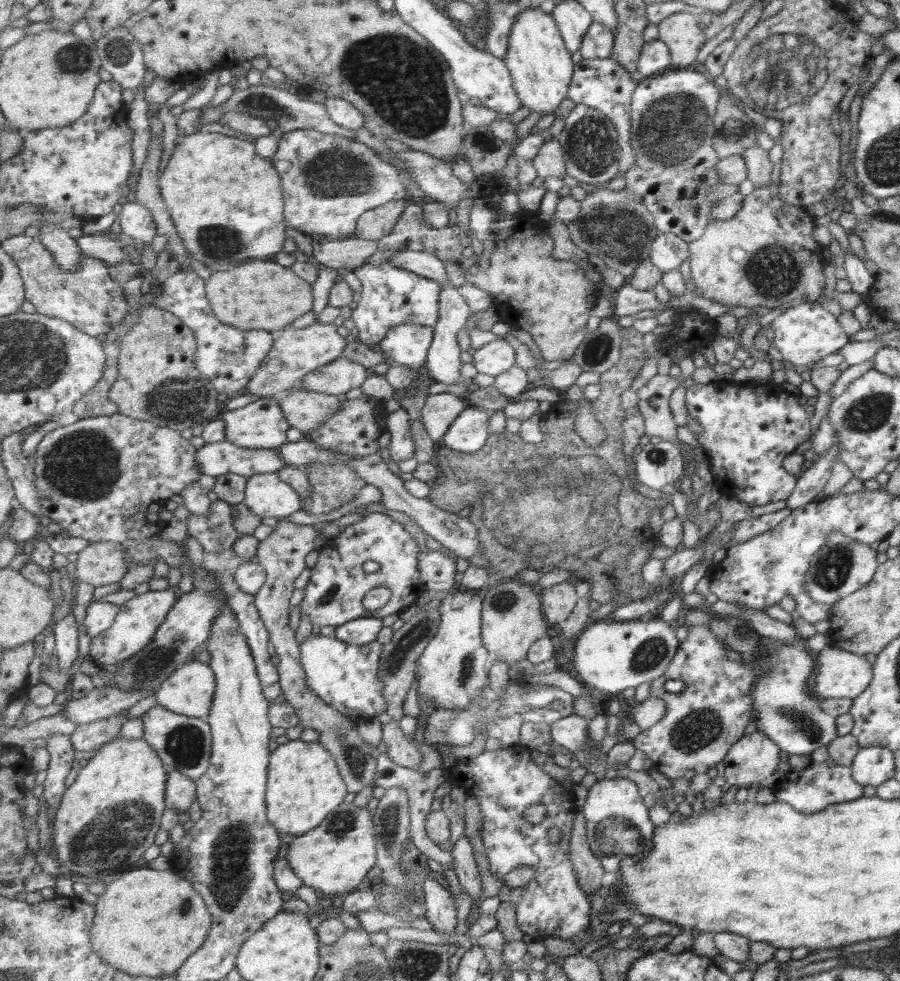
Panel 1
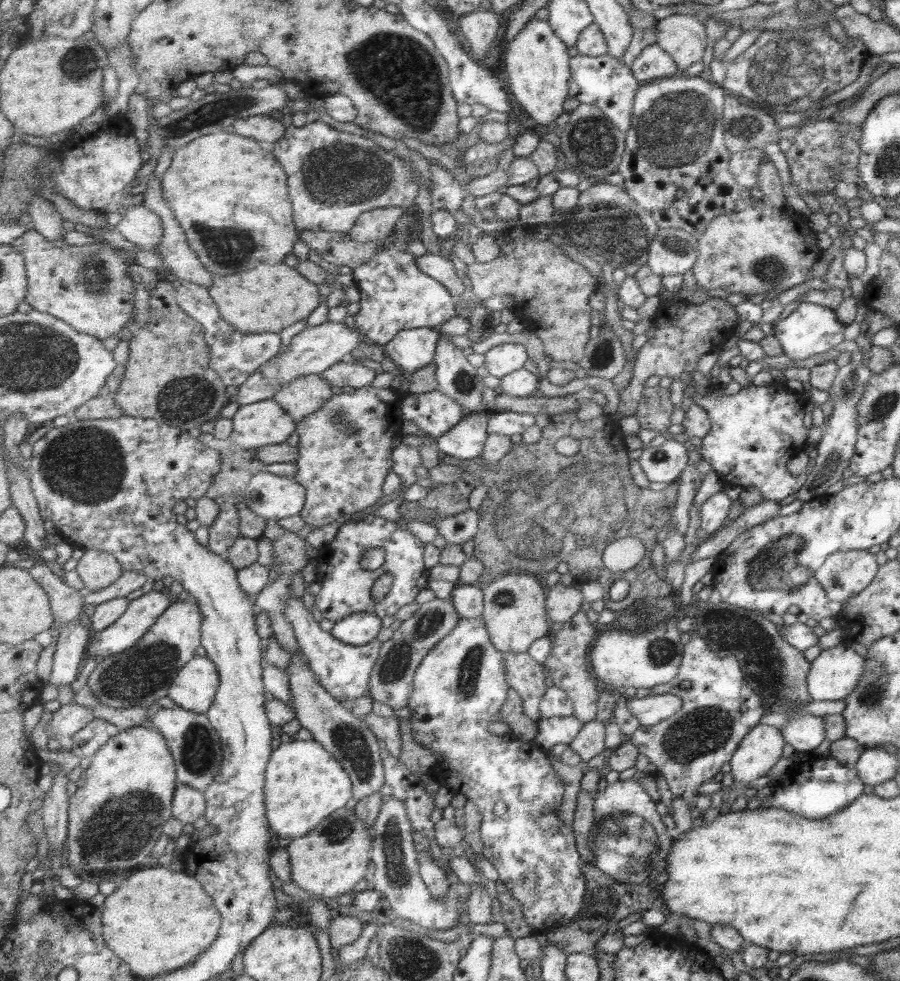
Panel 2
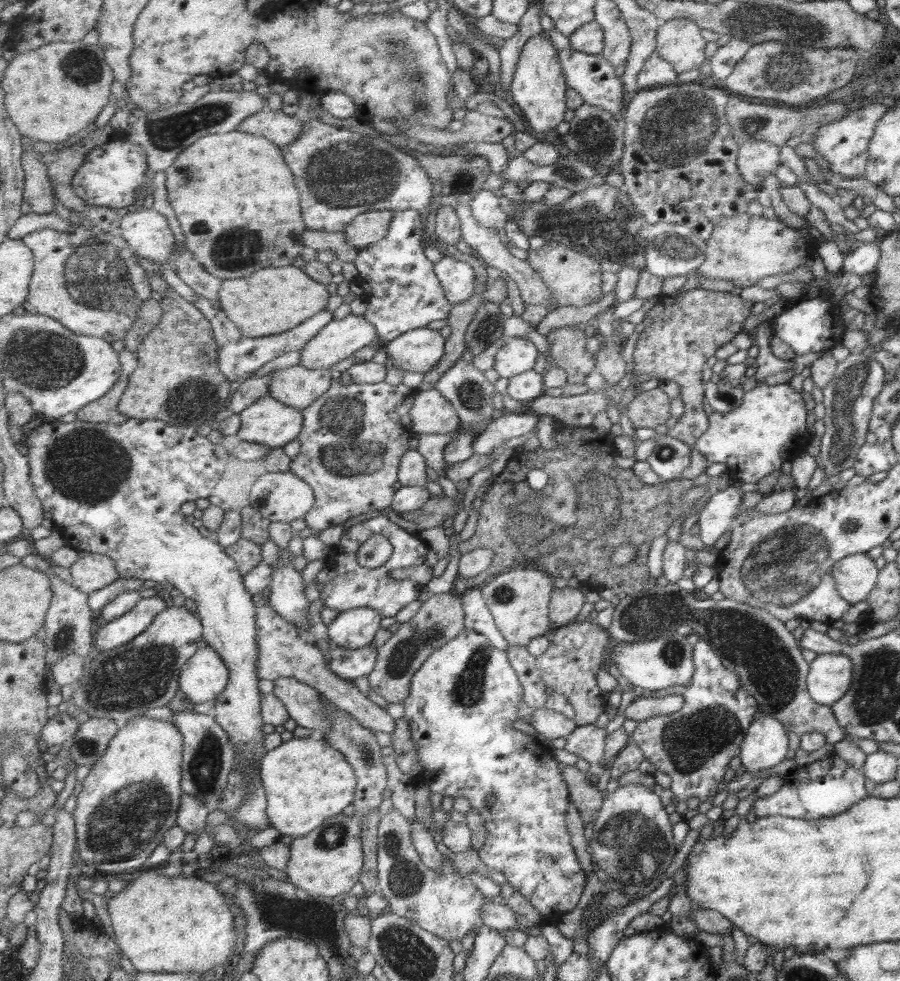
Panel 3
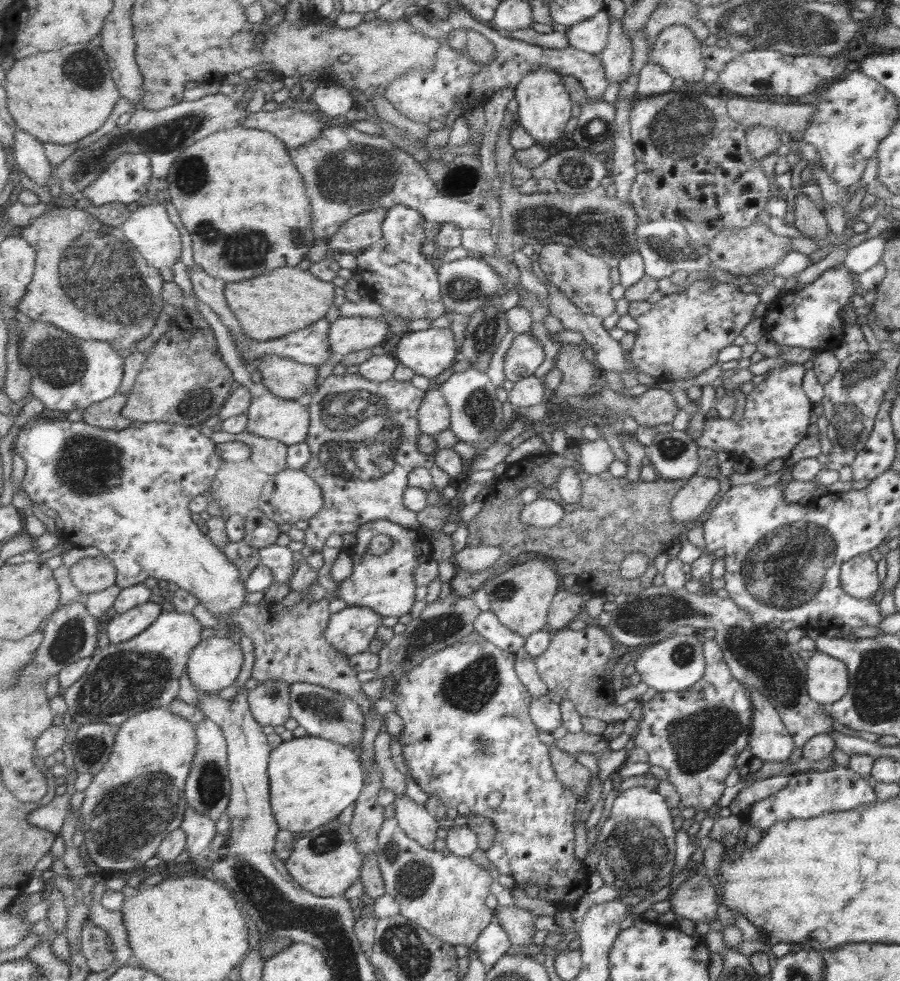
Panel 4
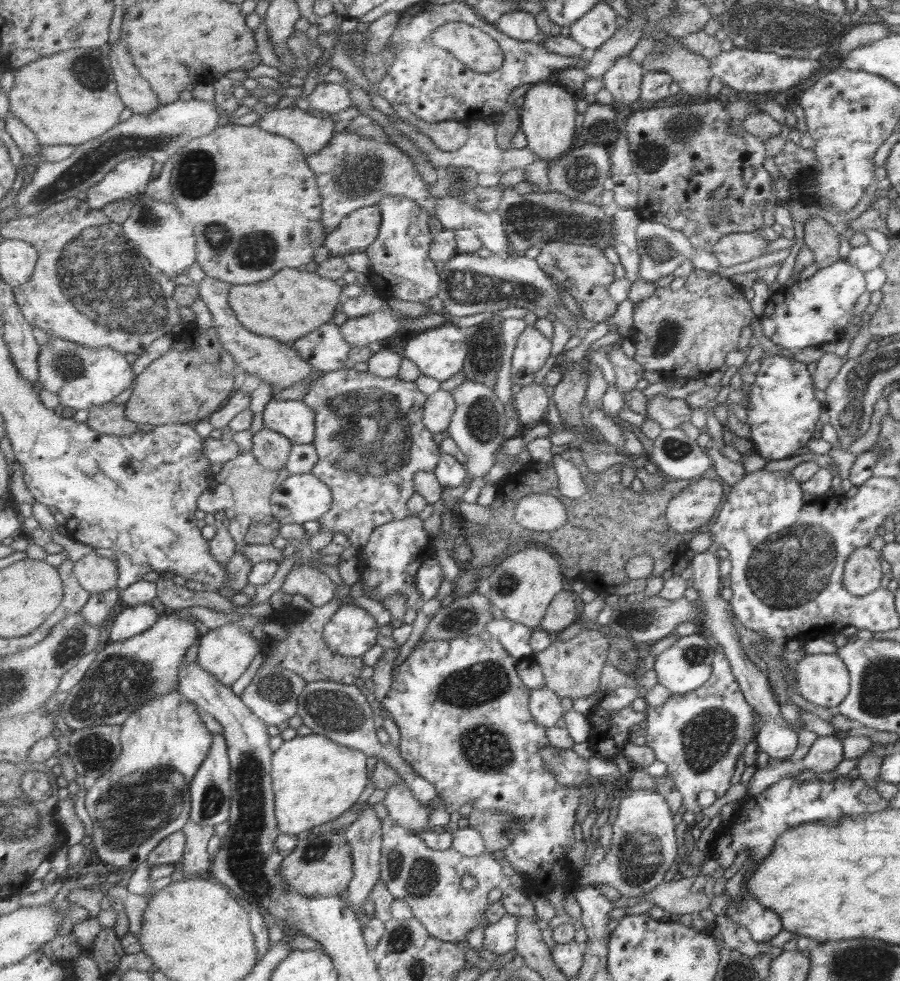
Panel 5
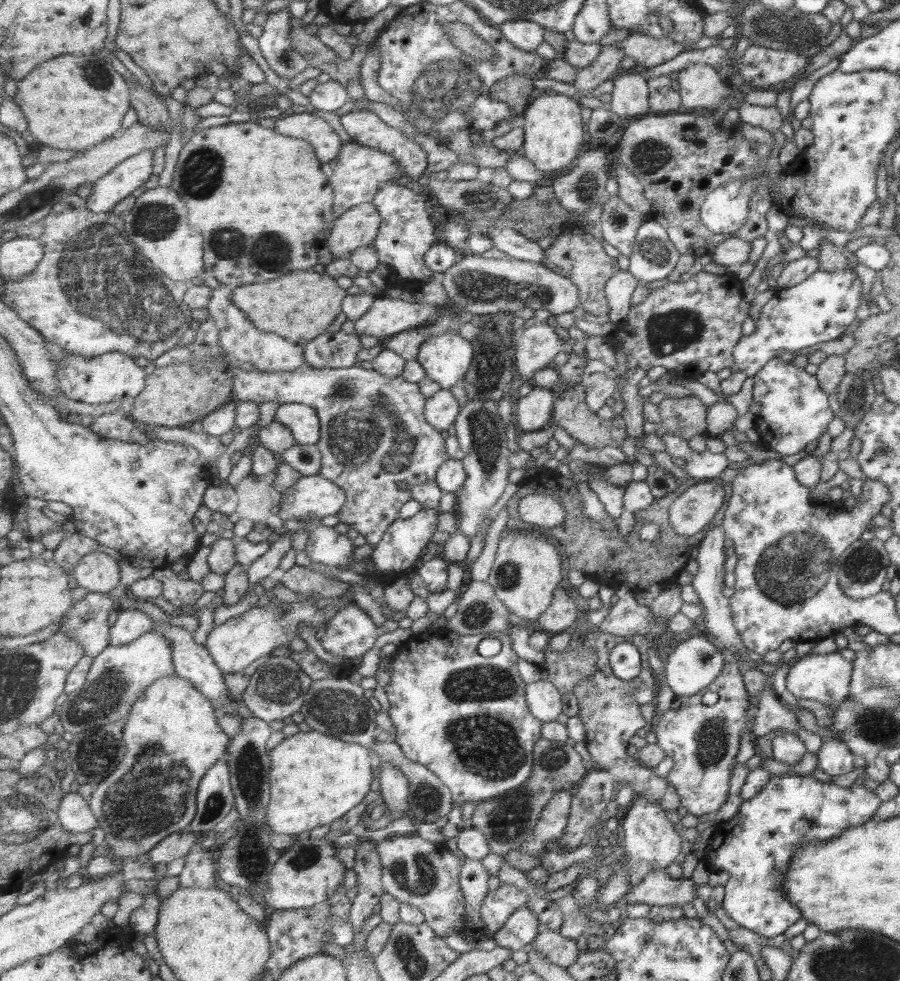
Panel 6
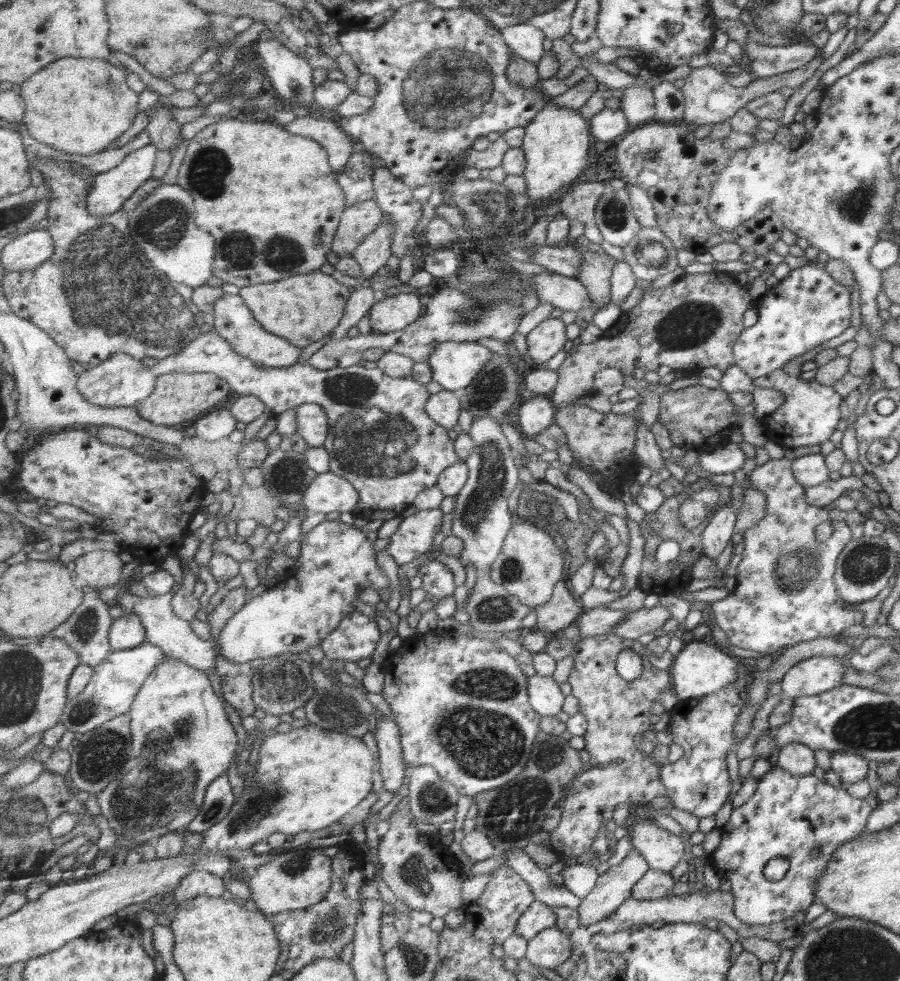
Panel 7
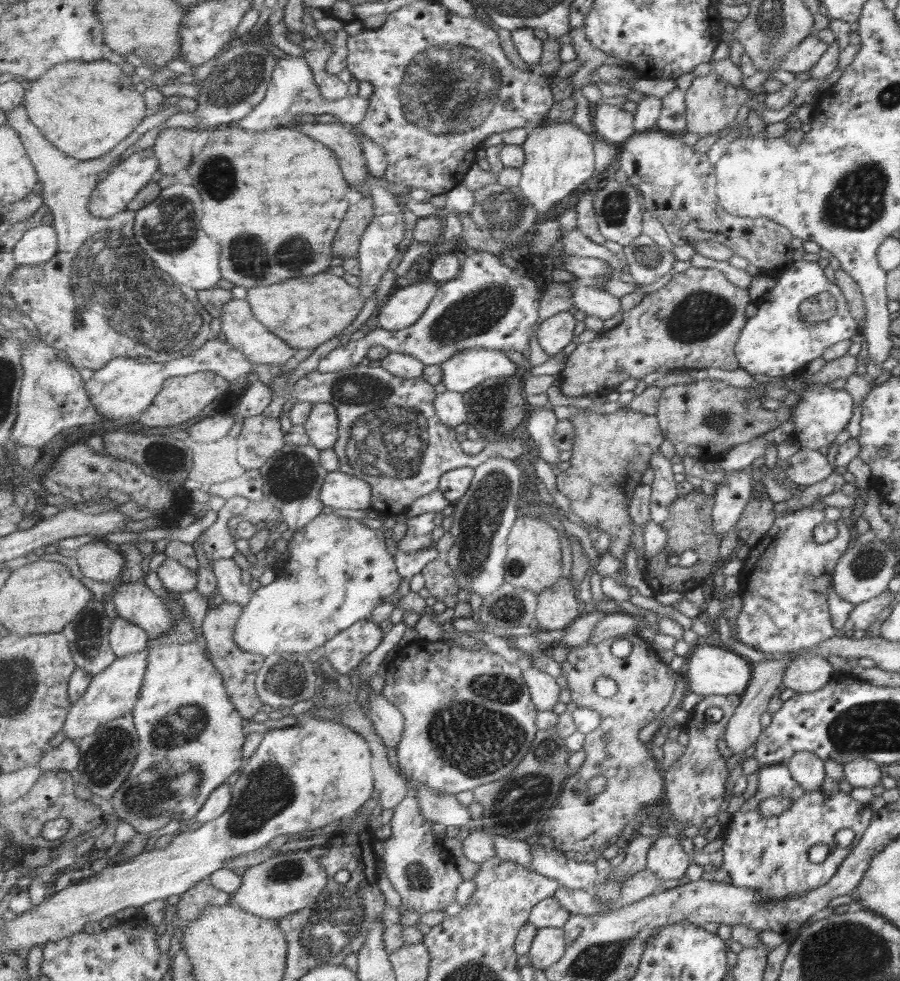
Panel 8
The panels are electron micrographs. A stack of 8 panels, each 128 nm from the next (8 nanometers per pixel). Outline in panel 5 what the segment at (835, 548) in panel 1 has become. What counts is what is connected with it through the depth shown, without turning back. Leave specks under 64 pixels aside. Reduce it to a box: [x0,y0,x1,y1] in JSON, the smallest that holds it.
[841,545,881,597]

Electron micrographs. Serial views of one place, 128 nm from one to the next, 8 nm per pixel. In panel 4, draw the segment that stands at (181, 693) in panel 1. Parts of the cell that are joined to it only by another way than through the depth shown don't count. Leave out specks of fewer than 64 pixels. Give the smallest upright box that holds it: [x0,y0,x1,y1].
[187,633,245,694]

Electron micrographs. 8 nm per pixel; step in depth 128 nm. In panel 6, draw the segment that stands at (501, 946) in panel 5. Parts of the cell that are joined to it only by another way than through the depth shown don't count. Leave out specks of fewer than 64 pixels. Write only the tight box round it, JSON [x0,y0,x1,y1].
[493,906,541,950]

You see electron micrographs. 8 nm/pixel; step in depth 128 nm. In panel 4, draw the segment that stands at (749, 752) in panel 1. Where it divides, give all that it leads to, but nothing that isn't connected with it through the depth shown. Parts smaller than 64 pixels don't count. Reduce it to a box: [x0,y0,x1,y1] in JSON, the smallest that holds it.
[747,690,794,762]

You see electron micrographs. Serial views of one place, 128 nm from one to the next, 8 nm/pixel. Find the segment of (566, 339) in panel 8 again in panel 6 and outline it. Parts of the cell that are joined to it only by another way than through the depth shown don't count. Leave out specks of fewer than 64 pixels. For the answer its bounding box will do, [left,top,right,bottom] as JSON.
[514,322,569,382]

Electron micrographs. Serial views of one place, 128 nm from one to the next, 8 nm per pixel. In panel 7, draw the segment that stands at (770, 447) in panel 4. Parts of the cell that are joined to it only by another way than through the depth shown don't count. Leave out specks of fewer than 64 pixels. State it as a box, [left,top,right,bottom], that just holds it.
[753,369,842,449]

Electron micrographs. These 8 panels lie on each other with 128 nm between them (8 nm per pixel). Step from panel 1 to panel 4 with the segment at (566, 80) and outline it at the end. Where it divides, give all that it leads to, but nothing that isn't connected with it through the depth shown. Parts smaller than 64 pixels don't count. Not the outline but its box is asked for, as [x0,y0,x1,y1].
[515,68,574,148]

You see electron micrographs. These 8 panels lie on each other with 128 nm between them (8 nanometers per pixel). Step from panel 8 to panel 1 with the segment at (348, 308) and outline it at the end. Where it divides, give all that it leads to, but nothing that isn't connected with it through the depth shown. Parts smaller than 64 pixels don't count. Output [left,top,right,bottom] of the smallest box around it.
[206,260,314,334]

